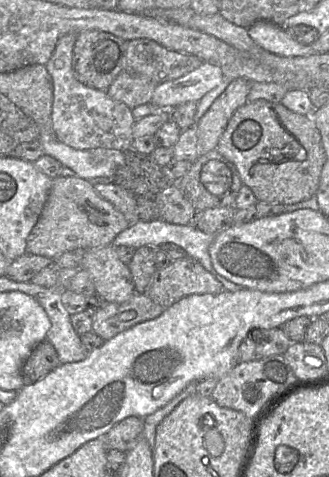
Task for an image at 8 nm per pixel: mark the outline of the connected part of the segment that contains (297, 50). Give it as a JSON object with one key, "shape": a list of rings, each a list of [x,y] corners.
{"shape":[[[256,22],[247,28],[249,36],[264,50],[280,56],[295,57],[313,54],[312,45],[294,40],[283,25]]]}

